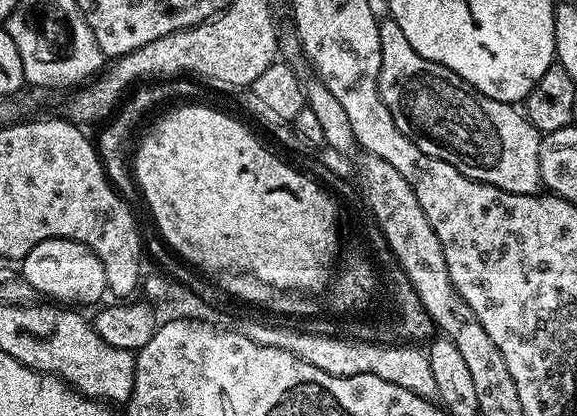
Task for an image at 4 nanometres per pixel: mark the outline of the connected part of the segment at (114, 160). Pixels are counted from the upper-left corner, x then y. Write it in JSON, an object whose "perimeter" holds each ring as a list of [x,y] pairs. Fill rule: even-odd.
{"perimeter":[[[154,79],[149,83],[139,84],[110,114],[105,124],[99,128],[103,129],[99,131],[98,137],[96,136],[96,148],[110,186],[122,196],[127,205],[134,207],[137,206],[137,201],[138,204],[140,201],[140,190],[134,175],[132,158],[136,152],[136,142],[147,128],[148,122],[157,118],[163,111],[180,105],[209,105],[215,109],[225,110],[226,101],[218,93],[221,92],[207,87],[197,79]]]}

